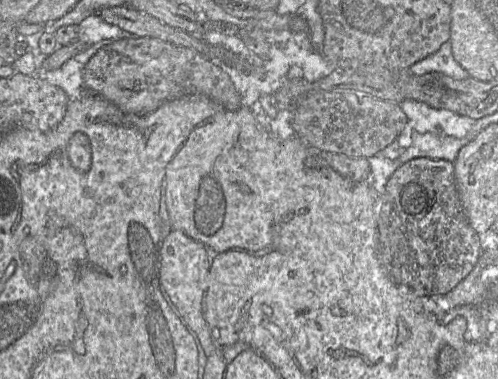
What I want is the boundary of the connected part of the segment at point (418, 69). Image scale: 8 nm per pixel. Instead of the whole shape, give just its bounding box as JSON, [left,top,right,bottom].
[408,41,470,80]

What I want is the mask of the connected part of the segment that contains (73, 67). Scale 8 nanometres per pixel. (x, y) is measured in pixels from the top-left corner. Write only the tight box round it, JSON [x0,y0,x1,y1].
[34,56,85,100]

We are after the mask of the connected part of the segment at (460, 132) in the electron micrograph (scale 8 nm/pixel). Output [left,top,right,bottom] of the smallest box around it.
[399,100,476,138]

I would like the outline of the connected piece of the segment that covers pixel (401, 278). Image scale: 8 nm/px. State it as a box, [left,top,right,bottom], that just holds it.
[378,158,481,297]

